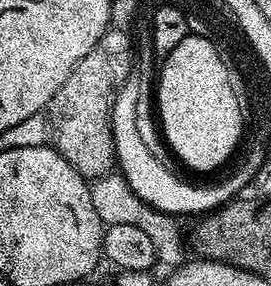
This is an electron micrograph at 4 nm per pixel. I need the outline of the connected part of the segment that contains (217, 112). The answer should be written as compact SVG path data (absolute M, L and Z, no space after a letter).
M188 36L181 39L181 43L177 43L171 54L161 61L163 70L159 73L159 91L157 87L157 117L161 122L161 132L180 162L199 173L207 173L225 164L235 145L238 146L241 141L238 136L243 129L243 113L230 85L229 71L226 70L220 50L209 39Z

